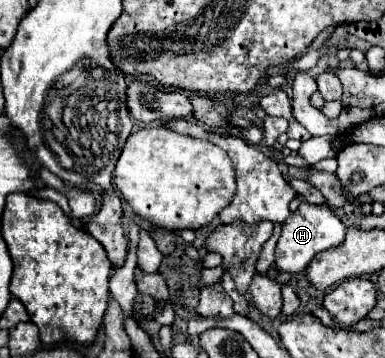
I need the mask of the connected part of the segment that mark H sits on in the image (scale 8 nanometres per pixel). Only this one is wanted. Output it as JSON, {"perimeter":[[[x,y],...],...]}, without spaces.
{"perimeter":[[[302,202],[298,206],[298,210],[292,212],[290,218],[282,224],[282,236],[276,246],[276,262],[274,264],[282,272],[290,272],[290,274],[304,272],[316,254],[320,254],[328,248],[340,246],[344,242],[344,236],[346,236],[346,226],[328,204],[312,206],[312,204]]]}

